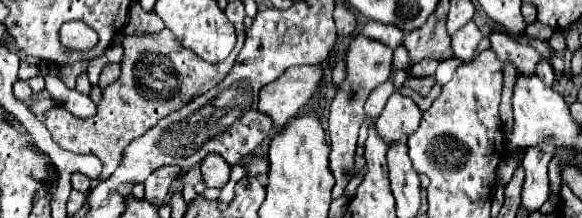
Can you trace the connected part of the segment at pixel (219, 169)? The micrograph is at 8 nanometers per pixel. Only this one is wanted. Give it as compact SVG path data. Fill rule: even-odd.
M206 154L204 162L200 162L200 170L202 170L206 186L222 188L230 178L228 162L224 162L224 158L220 158L218 154Z

